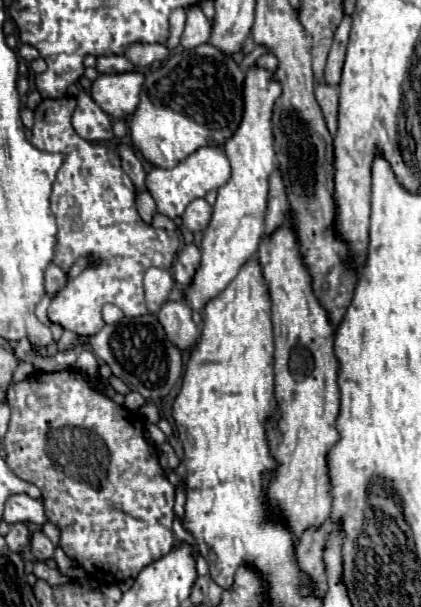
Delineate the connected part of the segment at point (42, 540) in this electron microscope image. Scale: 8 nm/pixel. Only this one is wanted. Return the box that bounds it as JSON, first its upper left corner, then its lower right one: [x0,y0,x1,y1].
[30,532,54,560]

